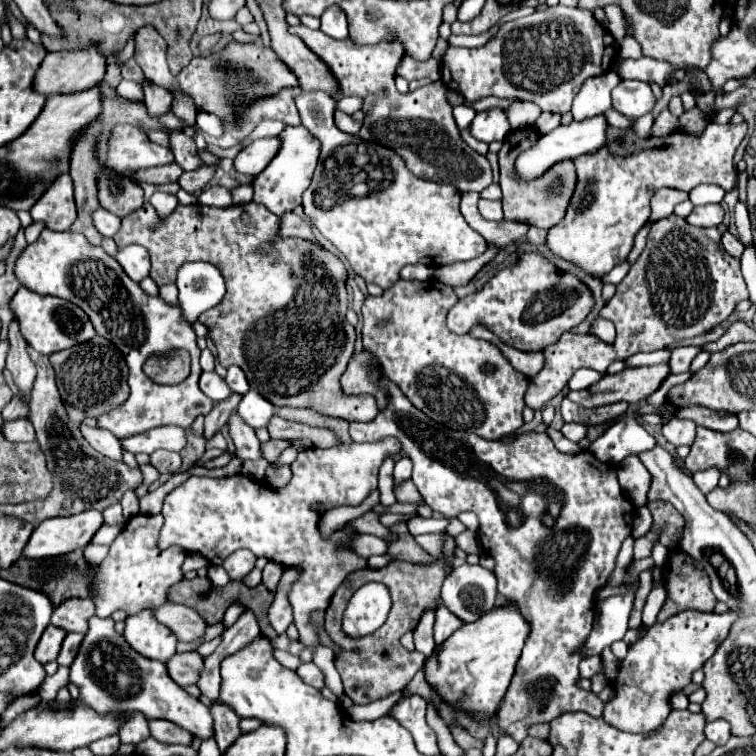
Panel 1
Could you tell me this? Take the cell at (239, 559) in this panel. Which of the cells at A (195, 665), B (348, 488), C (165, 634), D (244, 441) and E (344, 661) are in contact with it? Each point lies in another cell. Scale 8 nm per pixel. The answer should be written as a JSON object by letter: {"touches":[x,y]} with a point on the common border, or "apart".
{"A":"apart","B":{"touches":[238,550]},"C":"apart","D":"apart","E":"apart"}

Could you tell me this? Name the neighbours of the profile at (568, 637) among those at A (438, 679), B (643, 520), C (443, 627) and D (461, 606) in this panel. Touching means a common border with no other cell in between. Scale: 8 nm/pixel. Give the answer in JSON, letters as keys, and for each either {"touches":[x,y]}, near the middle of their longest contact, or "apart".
{"A":{"touches":[521,651]},"B":{"touches":[633,521]},"C":"apart","D":{"touches":[496,581]}}

